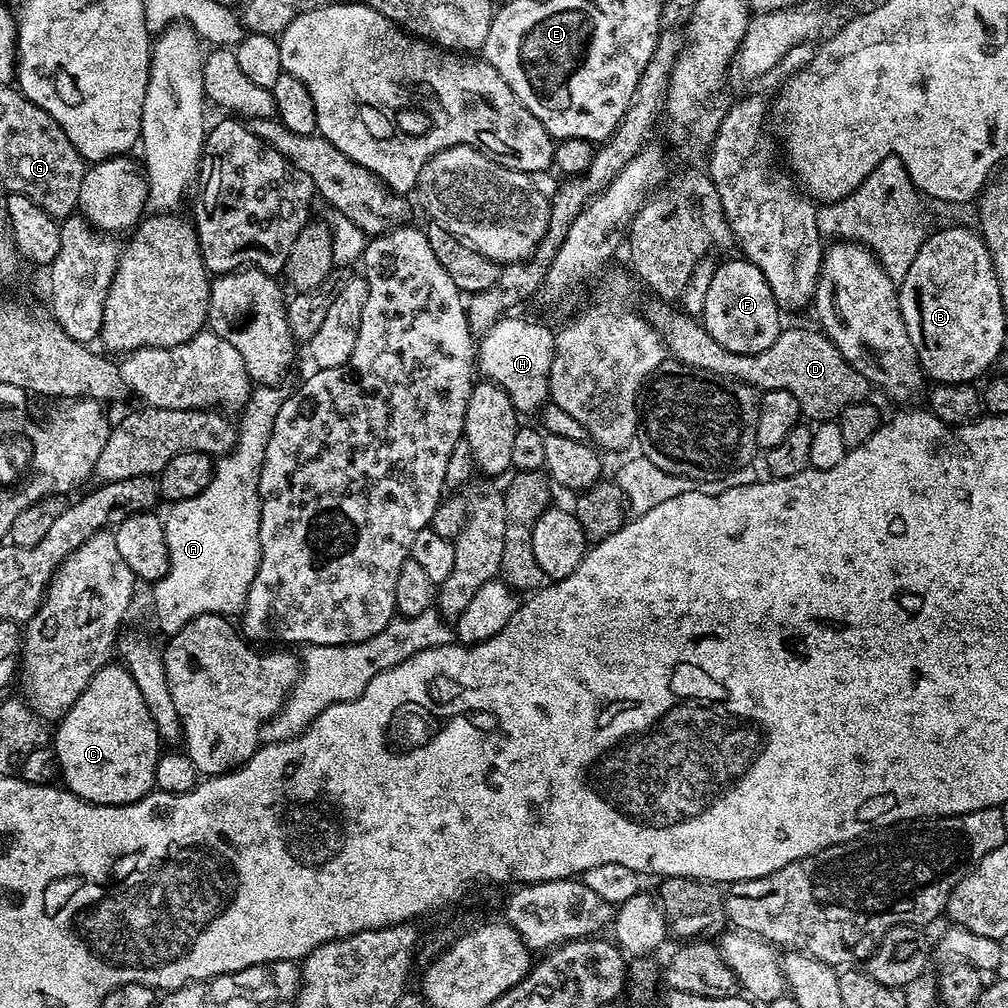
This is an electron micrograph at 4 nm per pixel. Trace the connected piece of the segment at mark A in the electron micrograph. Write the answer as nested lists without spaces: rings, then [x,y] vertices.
[[[261,384],[253,387],[243,405],[240,426],[235,429],[235,444],[231,451],[215,461],[213,476],[196,497],[173,503],[168,516],[163,517],[166,546],[170,554],[168,573],[151,585],[156,599],[156,620],[167,634],[182,631],[189,622],[199,616],[214,614],[231,617],[232,612],[243,613],[244,603],[254,574],[260,565],[260,465],[264,463],[266,446],[274,430],[274,418],[282,406],[286,392],[283,387]]]

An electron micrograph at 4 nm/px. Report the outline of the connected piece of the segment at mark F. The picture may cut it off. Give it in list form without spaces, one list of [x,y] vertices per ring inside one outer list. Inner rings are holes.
[[[735,258],[717,263],[714,274],[710,278],[710,290],[706,290],[706,302],[702,313],[704,329],[717,342],[722,342],[726,350],[734,350],[742,354],[758,354],[778,338],[782,331],[780,324],[781,309],[776,303],[774,294],[762,278],[762,270],[749,260]]]

